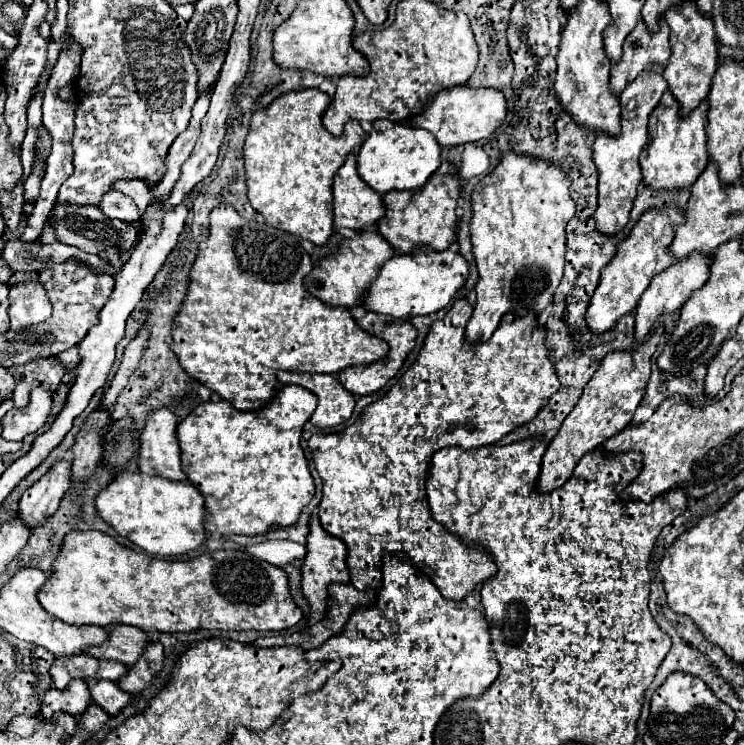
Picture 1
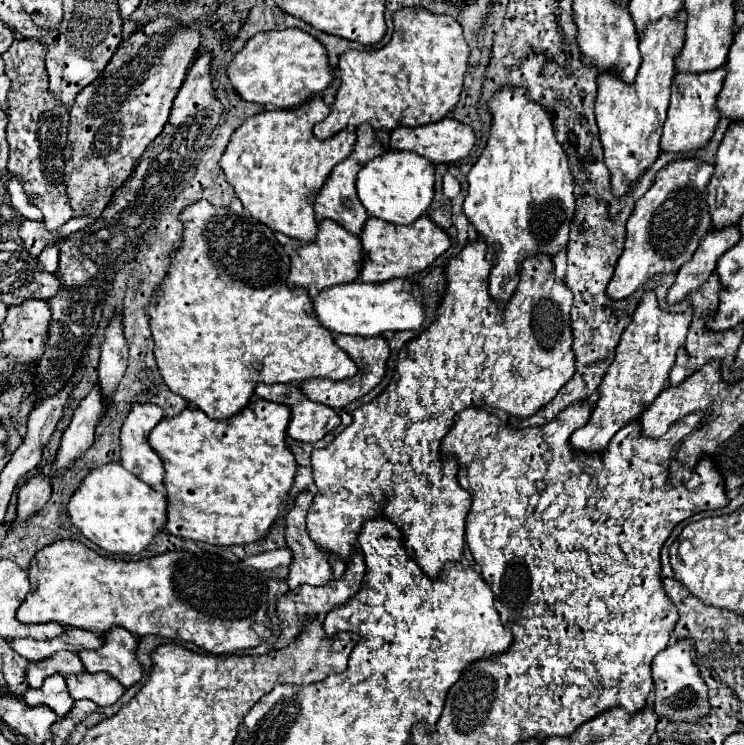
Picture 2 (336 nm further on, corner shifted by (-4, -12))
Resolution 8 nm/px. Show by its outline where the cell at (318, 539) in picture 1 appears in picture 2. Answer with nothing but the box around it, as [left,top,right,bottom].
[285,492,335,590]

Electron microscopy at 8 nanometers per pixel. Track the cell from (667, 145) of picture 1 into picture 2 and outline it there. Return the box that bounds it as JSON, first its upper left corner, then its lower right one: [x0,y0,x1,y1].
[661,66,725,152]

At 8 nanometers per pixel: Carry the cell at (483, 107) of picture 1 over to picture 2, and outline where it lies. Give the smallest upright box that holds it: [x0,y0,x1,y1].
[391,118,475,164]

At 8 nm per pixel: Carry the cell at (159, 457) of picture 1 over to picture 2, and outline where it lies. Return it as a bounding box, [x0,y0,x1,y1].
[121,402,163,486]

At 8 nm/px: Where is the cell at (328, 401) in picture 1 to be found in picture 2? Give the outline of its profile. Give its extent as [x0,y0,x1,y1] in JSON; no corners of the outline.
[255,384,341,444]

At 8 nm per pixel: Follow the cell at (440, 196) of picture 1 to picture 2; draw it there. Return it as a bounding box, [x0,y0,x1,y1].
[359,216,449,282]

